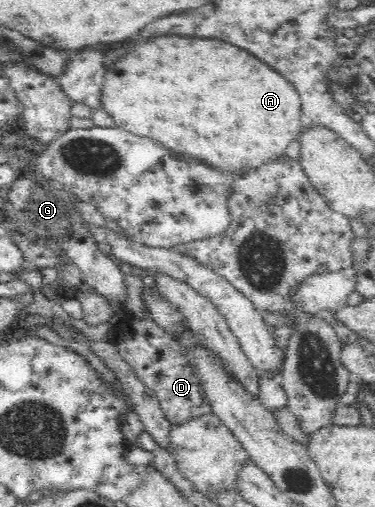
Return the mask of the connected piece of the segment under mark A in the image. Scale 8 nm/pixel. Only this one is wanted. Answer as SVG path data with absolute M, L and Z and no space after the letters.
M159 37L159 39L149 39L145 43L139 43L135 51L127 53L125 59L119 59L112 66L112 69L104 73L104 86L102 89L102 107L114 119L115 125L129 129L131 133L143 135L157 139L165 149L171 149L176 154L185 154L195 157L197 161L205 165L213 165L213 169L221 173L245 173L249 169L257 169L265 163L277 161L285 149L300 137L305 121L302 101L297 88L282 74L256 55L251 55L249 51L242 47L233 47L231 43L223 43L219 39L185 39L185 37Z

